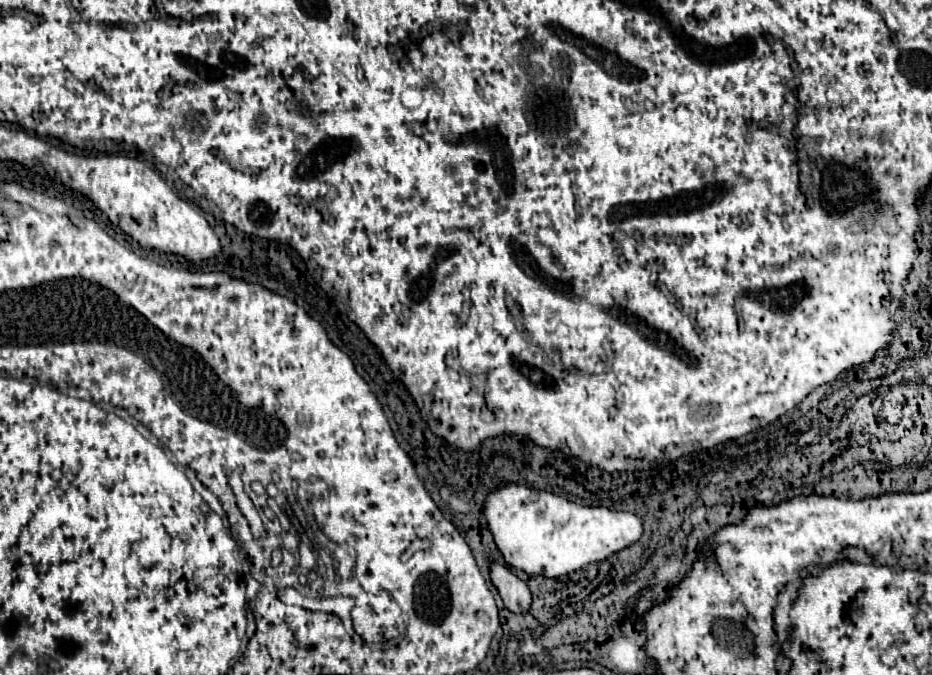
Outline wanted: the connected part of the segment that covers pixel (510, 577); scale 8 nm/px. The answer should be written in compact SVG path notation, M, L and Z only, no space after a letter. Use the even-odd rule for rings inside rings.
M493 564L491 566L491 580L499 590L503 604L507 610L515 614L527 614L531 608L531 592L523 580L519 580L507 566Z

